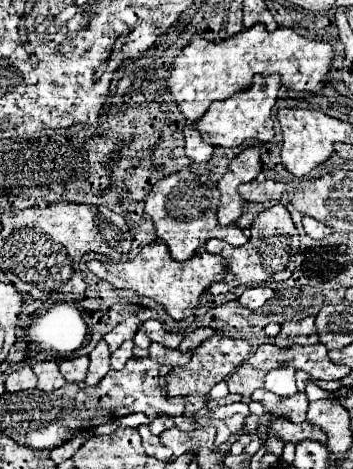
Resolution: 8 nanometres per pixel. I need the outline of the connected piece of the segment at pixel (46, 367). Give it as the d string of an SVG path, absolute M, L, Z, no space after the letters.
M40 361L32 369L38 377L38 389L42 389L42 391L54 391L54 389L60 389L62 385L66 385L64 377L58 371L56 361Z

